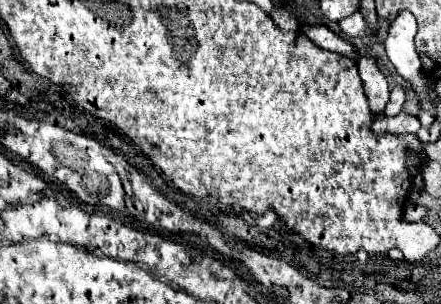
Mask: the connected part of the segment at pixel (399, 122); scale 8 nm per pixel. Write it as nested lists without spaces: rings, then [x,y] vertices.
[[[399,113],[395,117],[379,117],[371,123],[371,131],[377,133],[377,135],[385,135],[385,133],[391,133],[391,135],[403,135],[403,133],[417,133],[421,127],[419,119],[417,117],[411,117],[407,113]]]

